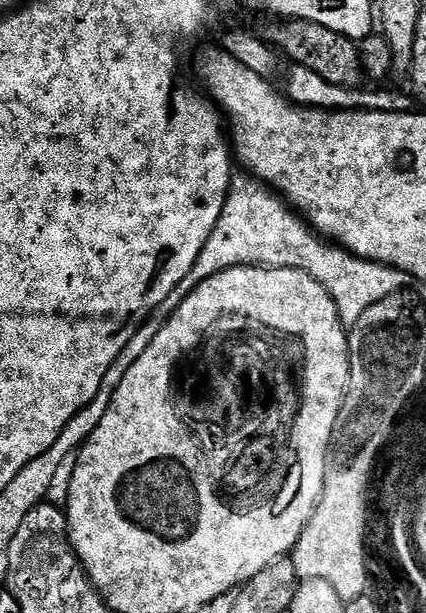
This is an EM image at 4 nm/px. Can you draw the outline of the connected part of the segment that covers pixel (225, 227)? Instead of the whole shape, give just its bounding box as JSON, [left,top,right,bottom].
[104,172,410,391]

